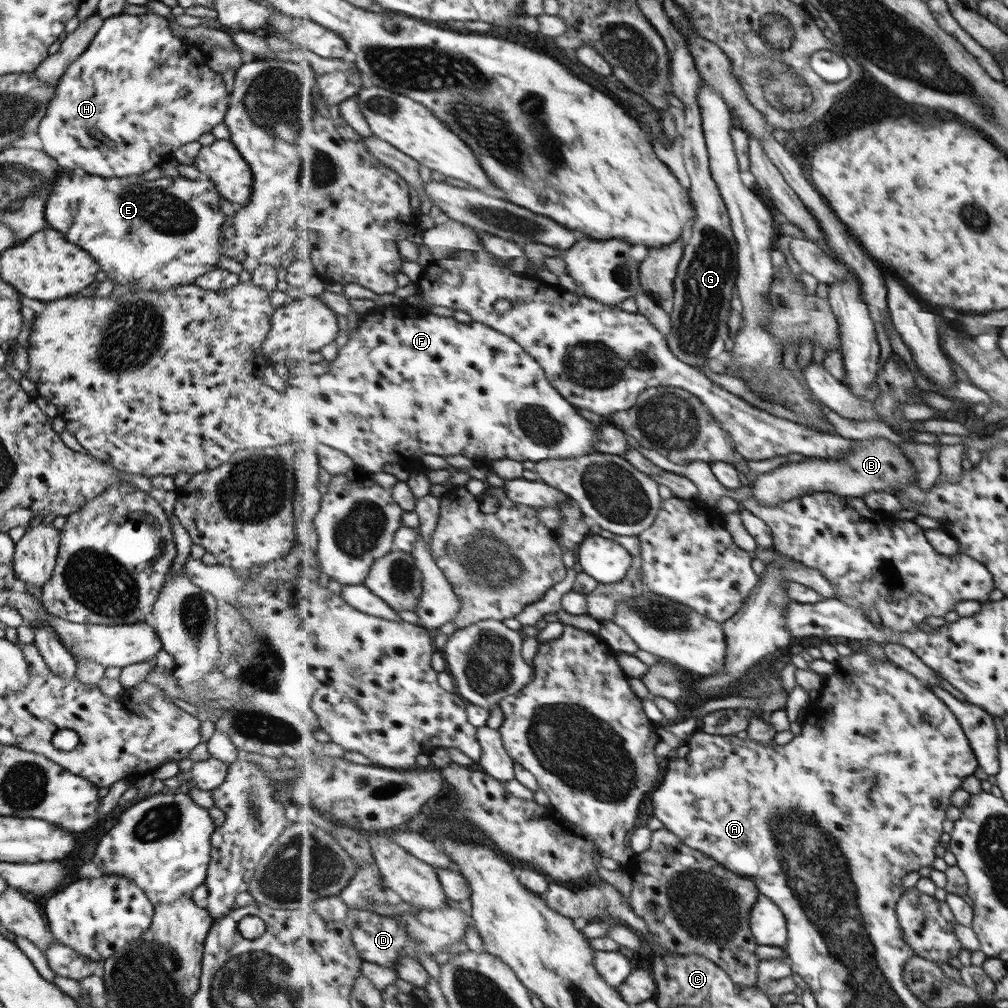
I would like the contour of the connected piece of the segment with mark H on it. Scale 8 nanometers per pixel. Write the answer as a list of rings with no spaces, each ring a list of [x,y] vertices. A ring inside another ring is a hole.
[[[145,13],[141,15],[119,14],[111,15],[102,20],[101,26],[97,29],[95,36],[91,39],[89,46],[77,58],[69,64],[65,72],[55,82],[54,93],[51,100],[47,103],[44,115],[36,128],[36,134],[41,141],[42,150],[45,155],[49,156],[56,164],[63,168],[81,168],[85,170],[82,173],[88,173],[101,178],[131,178],[131,174],[141,175],[151,168],[158,167],[161,162],[168,157],[173,156],[173,152],[182,145],[189,142],[195,142],[204,132],[210,132],[213,125],[222,122],[226,108],[228,107],[225,85],[221,80],[221,74],[212,72],[207,63],[206,54],[196,46],[189,46],[177,40],[168,29],[168,21],[165,17],[160,17],[155,13]],[[91,130],[101,132],[107,140],[111,140],[111,146],[95,140],[91,136]]]

